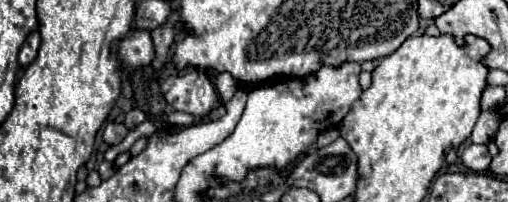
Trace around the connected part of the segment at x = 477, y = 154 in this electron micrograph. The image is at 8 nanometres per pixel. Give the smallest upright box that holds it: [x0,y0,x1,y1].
[461,144,491,172]

